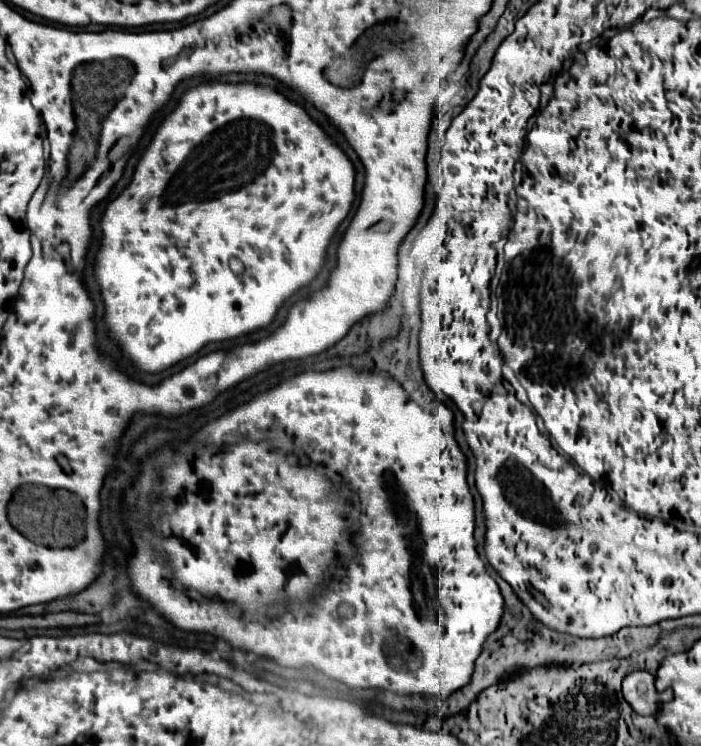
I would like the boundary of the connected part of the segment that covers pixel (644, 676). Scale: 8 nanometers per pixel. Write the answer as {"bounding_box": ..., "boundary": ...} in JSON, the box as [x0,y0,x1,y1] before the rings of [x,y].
{"bounding_box":[623,671,663,715],"boundary":[[[633,671],[623,679],[623,697],[639,715],[657,715],[663,703],[655,689],[655,675],[647,671]]]}

